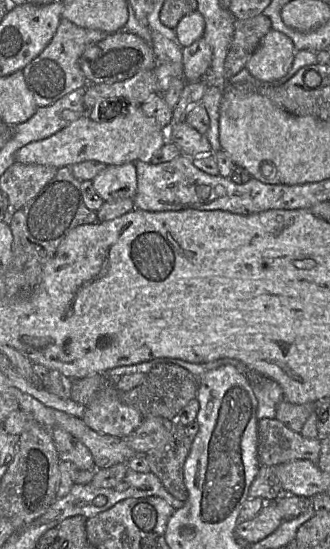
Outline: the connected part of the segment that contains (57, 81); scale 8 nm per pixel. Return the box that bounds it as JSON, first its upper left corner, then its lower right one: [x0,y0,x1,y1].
[23,18,109,107]

